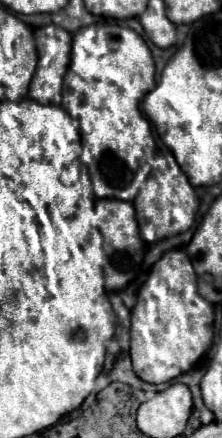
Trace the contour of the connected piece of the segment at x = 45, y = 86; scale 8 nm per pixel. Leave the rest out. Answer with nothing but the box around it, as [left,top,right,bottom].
[30,25,72,105]

